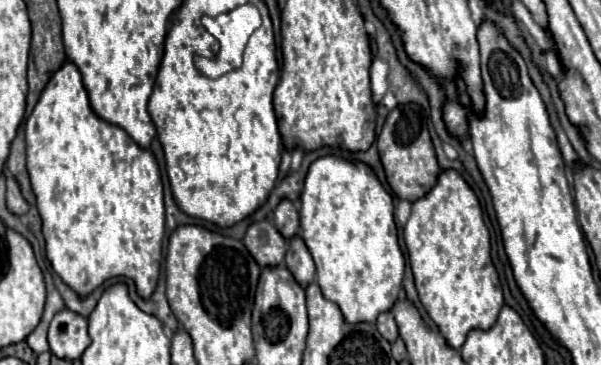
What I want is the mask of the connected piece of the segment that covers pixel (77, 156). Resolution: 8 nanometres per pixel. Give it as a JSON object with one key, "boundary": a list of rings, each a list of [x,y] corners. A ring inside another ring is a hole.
{"boundary":[[[66,61],[52,75],[26,121],[26,155],[36,207],[42,217],[46,255],[62,281],[84,297],[110,277],[130,277],[136,281],[138,293],[150,297],[158,283],[166,217],[158,161],[122,127],[100,119],[92,111],[82,75],[72,61]]]}

